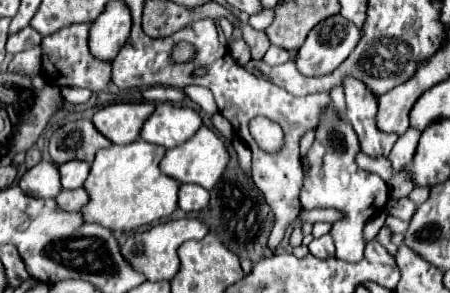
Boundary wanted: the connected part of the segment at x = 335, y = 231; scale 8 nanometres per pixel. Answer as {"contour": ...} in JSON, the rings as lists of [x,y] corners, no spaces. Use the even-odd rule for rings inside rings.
{"contour":[[[330,108],[322,116],[322,124],[318,126],[318,136],[306,154],[308,160],[308,172],[300,190],[300,202],[302,208],[336,208],[342,210],[346,216],[344,220],[336,222],[330,230],[334,244],[336,244],[336,258],[344,262],[360,262],[364,256],[364,238],[362,228],[364,224],[376,216],[380,210],[384,210],[384,204],[388,200],[388,186],[386,182],[372,174],[364,172],[356,166],[354,156],[360,152],[356,132],[352,130],[348,120],[336,118],[334,110]]]}

